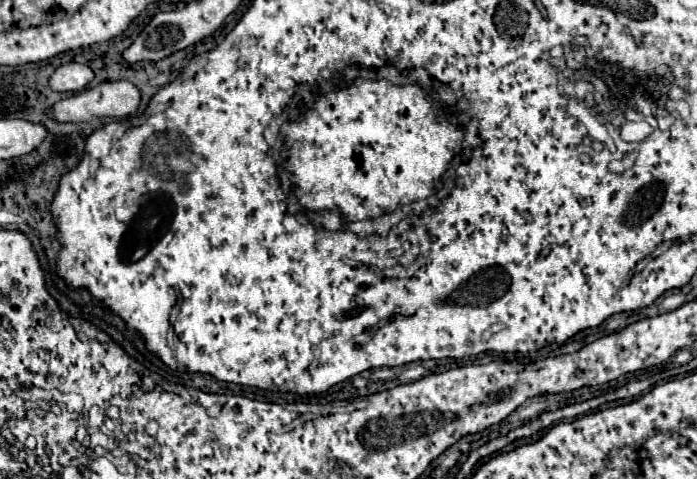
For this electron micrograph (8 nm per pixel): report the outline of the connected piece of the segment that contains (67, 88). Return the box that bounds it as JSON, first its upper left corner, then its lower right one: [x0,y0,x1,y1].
[49,63,95,93]

